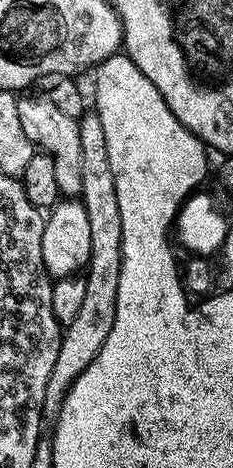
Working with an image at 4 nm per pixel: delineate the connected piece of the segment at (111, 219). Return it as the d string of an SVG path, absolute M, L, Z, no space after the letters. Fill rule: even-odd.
M86 113L78 119L80 129L81 169L84 181L82 182L81 201L84 213L88 213L88 226L92 232L92 253L90 262L84 268L84 301L72 325L68 325L62 332L60 353L56 353L56 365L52 365L52 373L48 377L48 385L44 389L42 413L47 420L57 420L58 410L62 407L70 387L92 365L96 353L108 341L108 333L112 333L112 321L116 321L116 285L120 285L120 261L122 260L122 238L120 237L120 201L116 201L116 181L112 177L112 165L108 165L108 140L104 138L104 124L96 113Z

